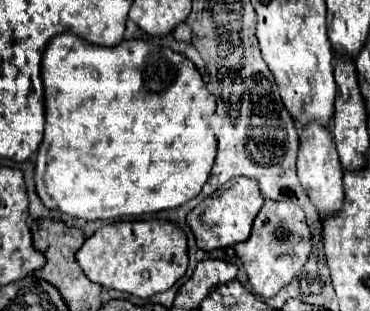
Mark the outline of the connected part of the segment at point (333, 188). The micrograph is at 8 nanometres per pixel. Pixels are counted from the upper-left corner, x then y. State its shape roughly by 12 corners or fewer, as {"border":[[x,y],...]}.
{"border":[[302,128],[298,178],[320,220],[342,210],[330,130]]}

